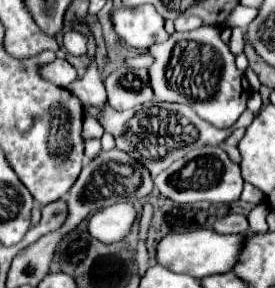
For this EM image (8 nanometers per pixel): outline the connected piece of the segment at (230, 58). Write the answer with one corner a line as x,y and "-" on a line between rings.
200,26
192,32
174,32
166,42
148,48
148,52
154,58
148,74
156,100
186,104
216,128
230,128
246,110
252,88
236,68
234,54
220,40
220,28

